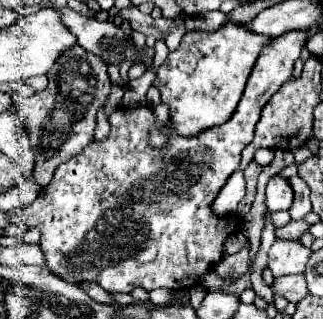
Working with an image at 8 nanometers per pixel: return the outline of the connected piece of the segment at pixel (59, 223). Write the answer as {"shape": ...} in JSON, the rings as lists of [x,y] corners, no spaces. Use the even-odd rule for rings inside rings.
{"shape":[[[303,31],[285,33],[283,37],[273,39],[271,45],[259,55],[259,63],[251,71],[235,115],[227,123],[205,129],[195,137],[179,135],[175,125],[167,121],[159,127],[167,135],[167,145],[151,147],[149,133],[151,127],[157,125],[157,117],[151,105],[119,107],[115,113],[111,113],[109,139],[103,143],[93,141],[87,145],[87,149],[83,149],[83,153],[59,165],[51,183],[41,189],[35,203],[17,211],[17,223],[23,223],[29,229],[41,229],[39,245],[47,257],[47,267],[71,283],[95,281],[109,293],[131,293],[137,285],[147,291],[157,287],[189,291],[191,287],[199,285],[201,277],[223,259],[223,245],[241,223],[235,215],[219,217],[213,213],[211,205],[231,173],[239,167],[241,151],[253,141],[261,109],[273,97],[273,93],[291,79],[293,63],[299,59],[305,41],[307,33]]]}

